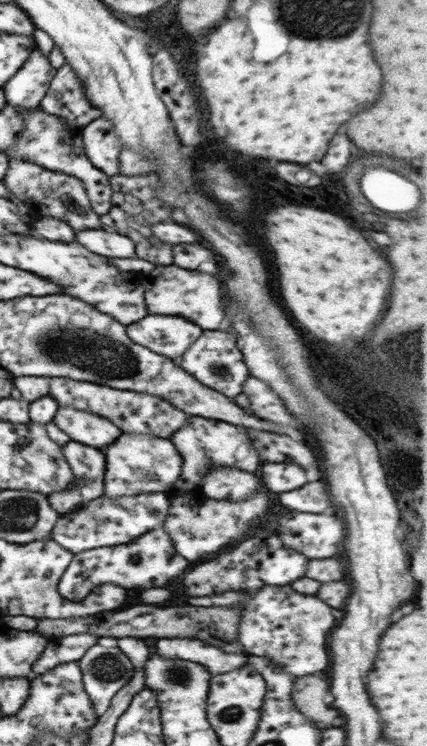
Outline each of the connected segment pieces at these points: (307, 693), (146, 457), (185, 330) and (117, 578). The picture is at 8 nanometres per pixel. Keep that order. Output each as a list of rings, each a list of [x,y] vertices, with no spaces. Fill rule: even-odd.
[[[318,674],[304,676],[294,682],[292,698],[294,698],[296,710],[305,714],[320,730],[332,727],[332,722],[341,716],[337,708],[328,706],[322,701],[327,690],[328,682]]]
[[[123,433],[106,447],[106,470],[103,496],[110,498],[134,494],[168,492],[182,474],[182,457],[172,440],[150,434]]]
[[[146,316],[126,328],[128,336],[168,358],[180,358],[200,336],[200,328],[176,316]]]
[[[156,527],[144,534],[142,538],[138,538],[136,542],[110,546],[110,548],[104,546],[98,550],[86,550],[82,554],[76,554],[60,580],[58,592],[64,598],[76,602],[82,600],[94,586],[108,584],[108,582],[122,588],[140,588],[140,586],[142,590],[158,588],[191,567],[190,561],[184,560],[184,557],[176,552],[171,538],[168,538],[168,534],[164,532],[164,527]]]

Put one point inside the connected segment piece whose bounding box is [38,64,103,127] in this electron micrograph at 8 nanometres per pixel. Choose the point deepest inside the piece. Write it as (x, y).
(66, 98)

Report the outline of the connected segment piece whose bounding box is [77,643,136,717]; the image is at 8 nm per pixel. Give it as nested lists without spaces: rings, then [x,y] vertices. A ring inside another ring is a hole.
[[[98,643],[91,646],[77,663],[81,667],[84,690],[93,702],[98,717],[102,716],[109,709],[110,703],[114,696],[116,696],[116,693],[123,686],[129,684],[130,679],[135,675],[136,669],[130,658],[120,648],[107,648],[98,645]]]

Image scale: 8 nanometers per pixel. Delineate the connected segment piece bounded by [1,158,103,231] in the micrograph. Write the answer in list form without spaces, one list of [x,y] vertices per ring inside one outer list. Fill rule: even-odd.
[[[10,158],[6,176],[1,181],[16,198],[25,203],[36,219],[54,217],[67,222],[76,231],[103,229],[101,216],[92,210],[87,190],[79,178],[46,170],[33,162],[26,162],[24,158]]]

